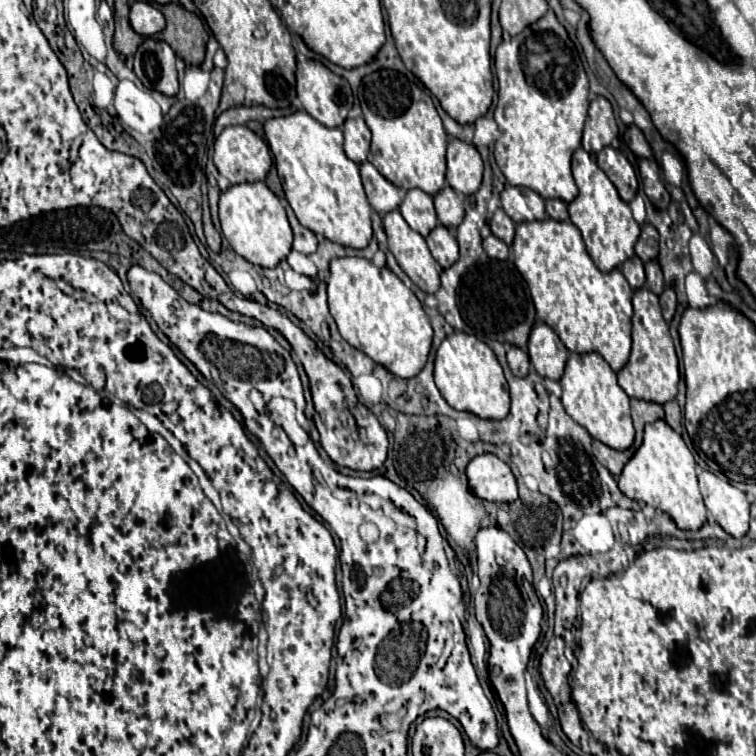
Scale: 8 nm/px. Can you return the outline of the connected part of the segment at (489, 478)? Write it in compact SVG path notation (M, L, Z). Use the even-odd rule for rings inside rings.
M494 454L474 456L466 468L470 490L488 502L514 502L518 498L516 478L510 466Z

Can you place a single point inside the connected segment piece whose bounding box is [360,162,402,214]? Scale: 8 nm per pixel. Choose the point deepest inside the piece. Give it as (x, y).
(383, 196)

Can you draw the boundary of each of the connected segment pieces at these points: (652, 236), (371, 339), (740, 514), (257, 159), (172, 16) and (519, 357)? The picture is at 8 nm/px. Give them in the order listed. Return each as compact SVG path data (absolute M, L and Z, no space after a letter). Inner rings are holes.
M642 224L642 232L640 232L640 238L638 238L634 250L644 262L656 260L656 256L658 256L658 230L652 224Z
M358 256L334 258L330 262L330 276L328 276L328 306L330 306L330 314L334 316L338 324L342 338L354 348L368 354L374 362L382 364L392 374L400 378L412 378L426 364L426 358L432 346L430 320L420 300L416 298L416 294L392 270L378 268L370 260L358 258Z
M708 470L698 474L700 492L712 518L734 538L742 538L748 532L750 502L746 494L732 486L726 478L720 478Z
M230 126L220 132L214 144L214 164L222 176L230 180L230 184L240 184L240 182L256 182L264 180L270 166L272 166L272 156L268 144L256 136L248 126Z
M168 2L164 6L164 16L168 24L164 28L164 40L186 64L200 64L209 38L202 19L186 12L176 2Z
M510 346L508 352L506 352L506 358L508 358L508 366L510 370L516 374L516 376L526 376L528 370L530 370L530 358L528 354L518 348L518 346Z

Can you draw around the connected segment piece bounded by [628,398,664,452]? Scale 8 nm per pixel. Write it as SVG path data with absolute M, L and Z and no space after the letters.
M630 398L630 406L632 406L632 420L636 426L636 442L628 452L634 452L640 442L642 442L642 430L646 422L654 422L658 418L664 418L662 406L656 402L646 402L646 400L638 400L638 398Z

